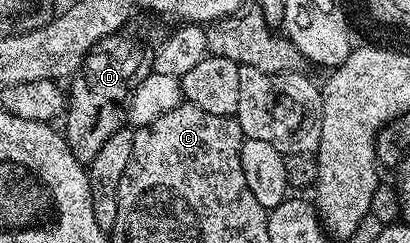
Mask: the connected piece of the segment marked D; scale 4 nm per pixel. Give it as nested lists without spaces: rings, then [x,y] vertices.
[[[121,30],[96,42],[96,46],[92,46],[84,62],[68,80],[64,135],[72,154],[84,166],[89,166],[100,146],[104,146],[104,142],[108,142],[108,138],[112,138],[112,134],[116,134],[116,130],[127,123],[130,100],[154,66],[154,48],[138,48],[142,44],[141,38],[130,37],[128,33]]]

